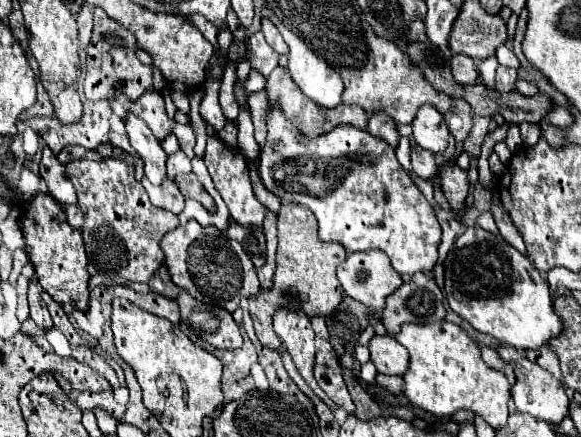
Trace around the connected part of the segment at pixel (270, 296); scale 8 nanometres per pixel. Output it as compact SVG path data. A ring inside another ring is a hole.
M294 203L282 205L278 213L278 255L272 281L274 287L262 289L258 295L248 299L256 337L264 347L274 351L280 347L280 339L272 329L272 315L278 305L292 310L302 309L310 318L314 315L326 318L332 314L342 301L342 285L338 285L336 279L336 267L342 261L344 257L336 243L324 243L318 239L318 225L314 225L314 215L306 207Z

